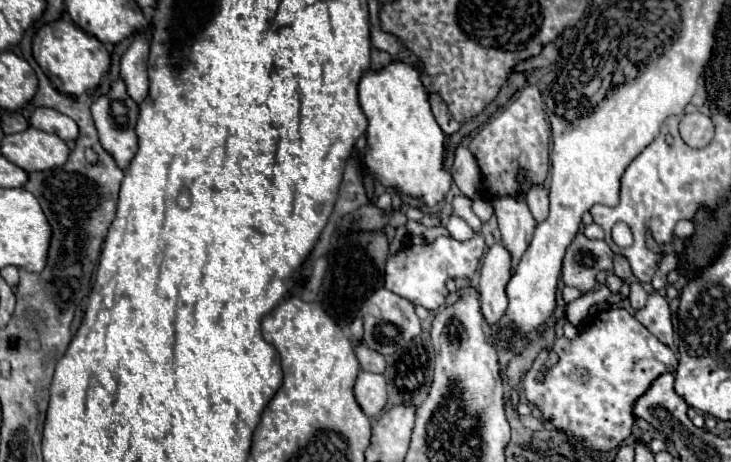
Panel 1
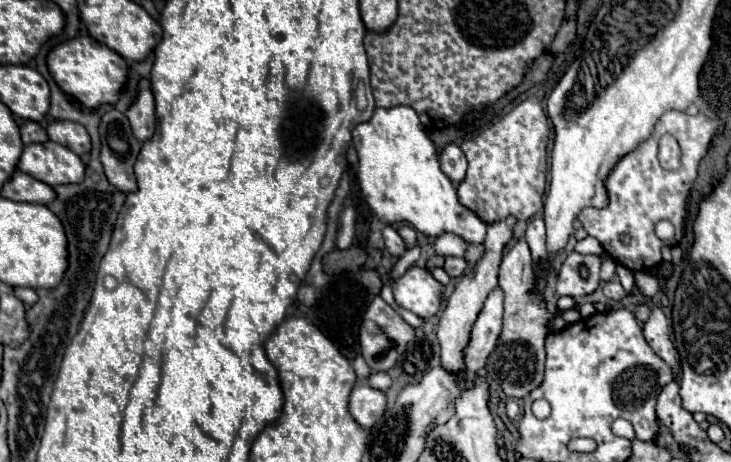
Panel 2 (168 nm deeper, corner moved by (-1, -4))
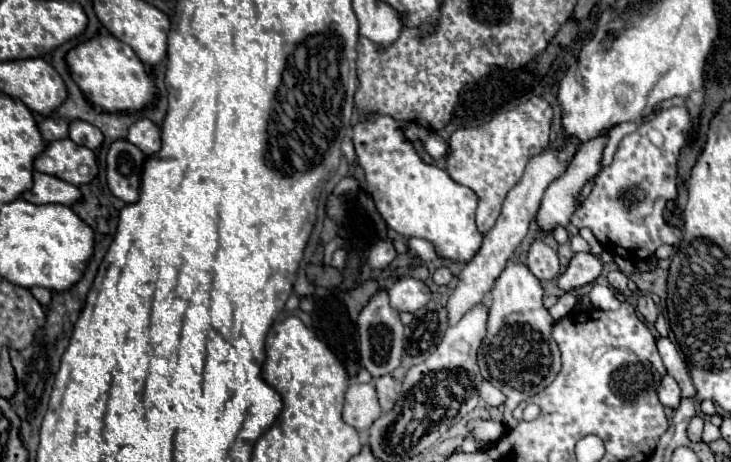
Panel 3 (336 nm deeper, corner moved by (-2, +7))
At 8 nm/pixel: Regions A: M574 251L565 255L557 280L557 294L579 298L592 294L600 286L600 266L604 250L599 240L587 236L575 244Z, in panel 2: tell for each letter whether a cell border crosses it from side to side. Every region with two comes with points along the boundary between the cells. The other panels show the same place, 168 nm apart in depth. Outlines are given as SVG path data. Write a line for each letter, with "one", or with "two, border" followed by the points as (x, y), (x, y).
A: two, border (573, 251), (588, 254), (603, 256)

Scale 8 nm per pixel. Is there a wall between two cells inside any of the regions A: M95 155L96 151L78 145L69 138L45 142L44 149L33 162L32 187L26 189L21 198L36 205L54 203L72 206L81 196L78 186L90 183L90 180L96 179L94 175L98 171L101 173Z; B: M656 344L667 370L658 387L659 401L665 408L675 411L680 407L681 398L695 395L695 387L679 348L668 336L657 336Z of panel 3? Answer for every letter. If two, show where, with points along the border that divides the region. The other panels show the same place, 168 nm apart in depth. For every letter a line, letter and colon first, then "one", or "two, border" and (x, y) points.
A: two, border (34, 170), (52, 174), (77, 186)
B: two, border (666, 374), (669, 374), (676, 381), (681, 397)

